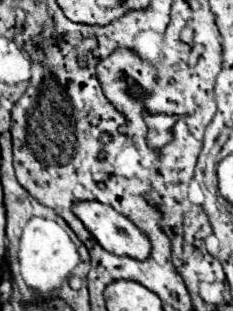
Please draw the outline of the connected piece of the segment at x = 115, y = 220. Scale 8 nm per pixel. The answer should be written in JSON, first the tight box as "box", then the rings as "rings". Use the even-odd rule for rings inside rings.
{"box":[73,201,151,261],"rings":[[[81,201],[73,207],[75,215],[97,239],[97,243],[115,255],[127,255],[145,261],[151,255],[149,237],[125,215],[117,213],[111,205],[99,201]]]}

